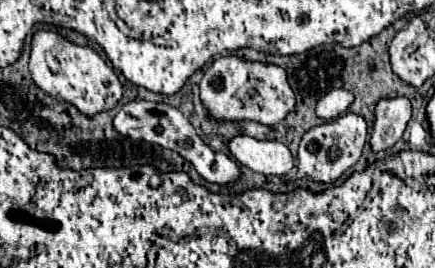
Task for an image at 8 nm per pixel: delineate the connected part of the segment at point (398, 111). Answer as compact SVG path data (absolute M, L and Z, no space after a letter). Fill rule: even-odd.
M408 97L384 99L376 105L376 119L370 145L374 151L390 149L404 133L406 123L412 117L412 103Z

